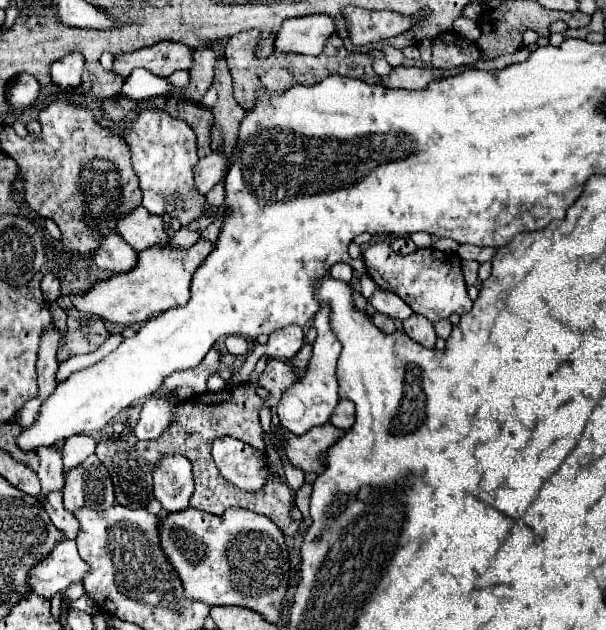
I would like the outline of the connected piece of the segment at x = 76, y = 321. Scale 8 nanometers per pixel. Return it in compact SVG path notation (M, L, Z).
M70 309L66 313L68 313L68 335L58 349L58 361L66 361L68 357L78 353L92 353L108 339L110 333L106 331L104 323L98 317L92 317L92 321L82 323L76 309Z

